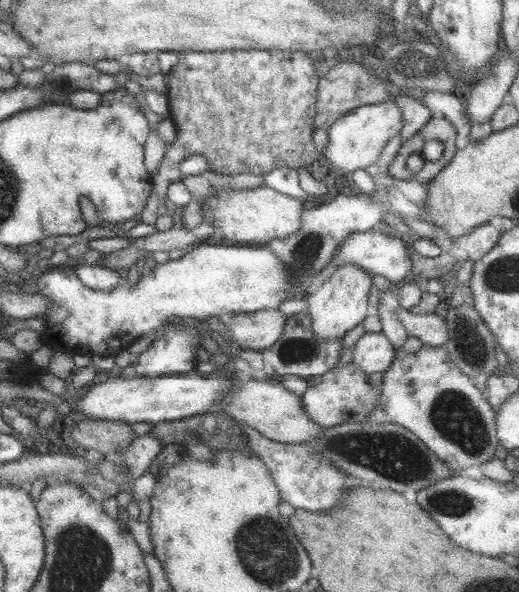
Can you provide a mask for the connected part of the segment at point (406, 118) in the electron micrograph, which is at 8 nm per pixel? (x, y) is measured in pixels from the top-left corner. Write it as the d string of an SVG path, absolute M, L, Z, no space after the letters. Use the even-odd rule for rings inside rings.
M400 91L391 100L400 109L403 125L400 129L401 142L407 141L416 134L432 117L432 111L428 110L421 101L408 97L406 91Z

